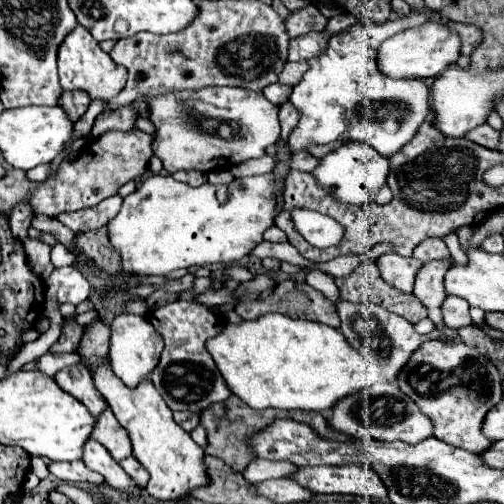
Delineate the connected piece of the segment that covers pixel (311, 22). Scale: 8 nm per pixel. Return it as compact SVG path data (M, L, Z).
M307 4L299 10L293 10L285 18L285 28L291 38L297 38L297 36L313 32L313 30L323 30L325 24L327 24L327 18L313 4Z

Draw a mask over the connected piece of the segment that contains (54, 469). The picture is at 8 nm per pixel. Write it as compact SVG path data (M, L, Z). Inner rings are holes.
M73 460L73 462L49 462L49 472L61 480L69 482L91 482L91 484L101 484L103 478L101 474L89 470L83 460Z

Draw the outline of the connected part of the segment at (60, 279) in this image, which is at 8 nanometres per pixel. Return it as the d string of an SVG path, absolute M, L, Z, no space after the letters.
M73 266L69 268L55 268L49 278L45 278L45 296L55 298L57 302L71 302L81 304L89 296L89 282L87 278Z

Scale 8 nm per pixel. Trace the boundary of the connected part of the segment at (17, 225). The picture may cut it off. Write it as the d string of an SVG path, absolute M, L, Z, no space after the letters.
M21 202L21 206L17 206L17 210L13 210L13 214L9 216L9 226L11 226L11 232L17 240L27 238L31 218L33 218L33 212L29 210L29 206L25 206L25 202Z

